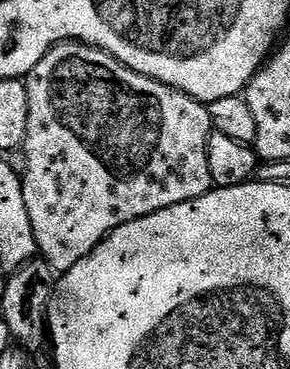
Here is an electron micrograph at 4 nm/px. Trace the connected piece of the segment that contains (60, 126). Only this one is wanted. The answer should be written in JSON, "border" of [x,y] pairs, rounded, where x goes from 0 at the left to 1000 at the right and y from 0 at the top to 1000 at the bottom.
{"border":[[[234,108],[207,114],[107,187],[90,214],[100,249],[100,347],[79,382],[72,409],[93,436],[93,455],[72,472],[79,518],[86,520],[86,564],[100,572],[100,607],[114,607],[121,675],[172,715],[179,732],[214,737],[252,726],[266,705],[293,705],[386,634],[417,607],[445,607],[476,591],[555,575],[569,564],[597,564],[597,553],[638,553],[679,542],[679,531],[707,531],[734,509],[721,477],[721,369],[734,358],[728,301],[703,279],[600,244],[590,233],[555,228],[497,201],[459,195],[431,173],[407,168],[379,141],[338,125],[297,125],[290,114]]]}

